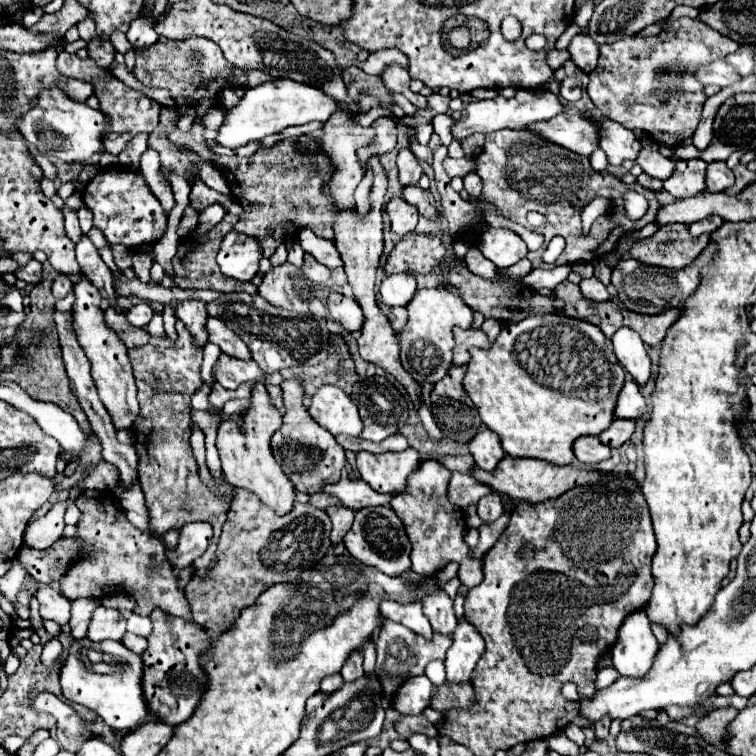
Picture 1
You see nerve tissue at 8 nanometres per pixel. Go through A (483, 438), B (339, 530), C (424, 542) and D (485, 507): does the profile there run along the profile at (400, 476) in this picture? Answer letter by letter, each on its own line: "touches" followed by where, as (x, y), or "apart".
A: apart
B: apart
C: touches (407, 480)
D: apart

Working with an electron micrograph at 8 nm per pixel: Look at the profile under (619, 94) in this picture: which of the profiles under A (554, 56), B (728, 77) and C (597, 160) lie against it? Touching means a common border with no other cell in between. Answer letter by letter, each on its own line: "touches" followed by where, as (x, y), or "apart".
A: apart
B: touches (707, 63)
C: apart

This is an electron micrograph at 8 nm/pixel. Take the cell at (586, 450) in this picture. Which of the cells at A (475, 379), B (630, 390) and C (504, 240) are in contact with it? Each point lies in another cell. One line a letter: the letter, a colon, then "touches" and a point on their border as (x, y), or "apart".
A: touches (574, 443)
B: apart
C: apart

